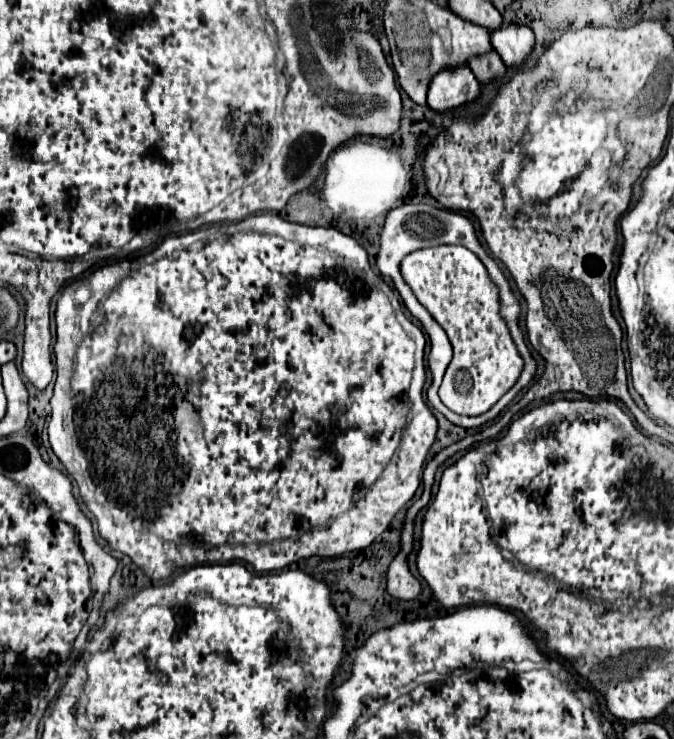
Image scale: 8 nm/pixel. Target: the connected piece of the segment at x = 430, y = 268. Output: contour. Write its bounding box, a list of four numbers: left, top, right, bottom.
[401,246,523,416]

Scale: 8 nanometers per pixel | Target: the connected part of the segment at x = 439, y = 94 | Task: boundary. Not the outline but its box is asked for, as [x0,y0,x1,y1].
[427,66,481,112]

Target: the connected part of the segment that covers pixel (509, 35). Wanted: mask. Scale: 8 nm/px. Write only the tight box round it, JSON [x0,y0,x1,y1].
[491,24,535,68]

